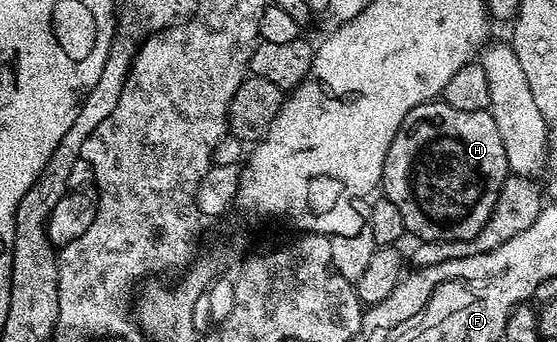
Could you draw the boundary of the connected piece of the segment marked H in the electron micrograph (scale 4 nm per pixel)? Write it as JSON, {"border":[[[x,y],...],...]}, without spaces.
{"border":[[[431,101],[411,109],[392,137],[380,191],[400,209],[407,232],[418,241],[460,241],[484,229],[507,174],[504,143],[489,110],[452,109],[447,103]]]}

